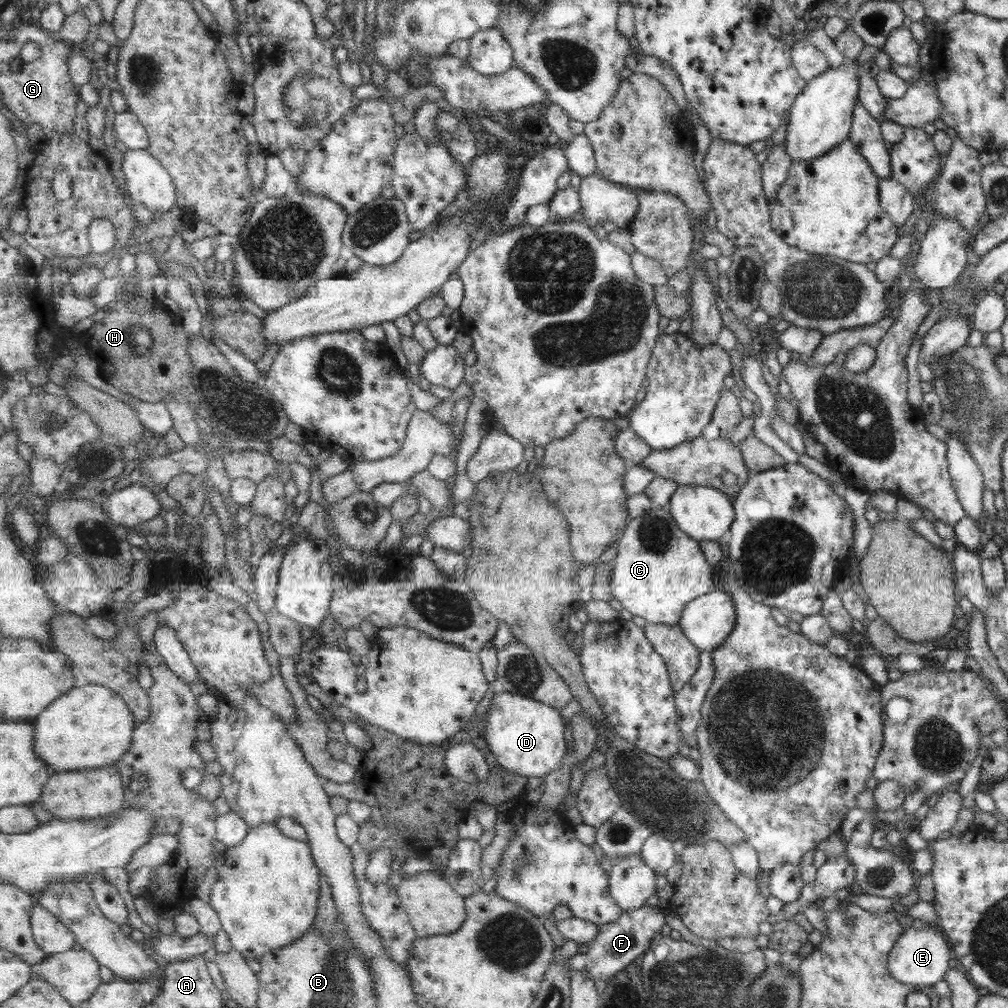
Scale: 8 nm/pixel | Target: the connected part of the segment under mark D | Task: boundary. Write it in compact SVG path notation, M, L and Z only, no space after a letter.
M499 690L488 706L484 740L496 762L523 776L545 777L564 764L569 754L565 742L565 723L560 710L539 699Z

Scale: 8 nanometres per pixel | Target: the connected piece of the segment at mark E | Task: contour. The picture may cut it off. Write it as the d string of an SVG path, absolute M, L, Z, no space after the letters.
M909 926L895 940L886 958L889 974L901 984L915 986L932 986L942 980L945 971L952 965L953 954L941 928L927 926L924 930L915 930Z

